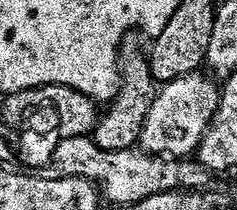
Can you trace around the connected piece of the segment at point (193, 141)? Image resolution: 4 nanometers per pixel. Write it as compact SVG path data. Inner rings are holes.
M181 74L157 87L154 99L144 116L137 145L148 154L159 156L190 156L195 153L207 126L218 107L219 83L206 74Z

